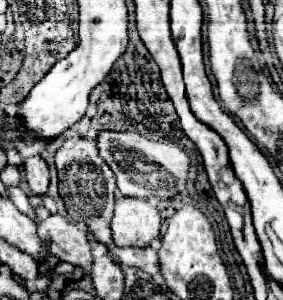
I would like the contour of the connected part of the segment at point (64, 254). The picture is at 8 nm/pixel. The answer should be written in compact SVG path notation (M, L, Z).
M59 214L49 216L37 224L39 236L51 240L49 256L57 256L59 260L71 262L79 266L87 278L91 278L91 244L85 230L79 230L73 222L65 220Z

